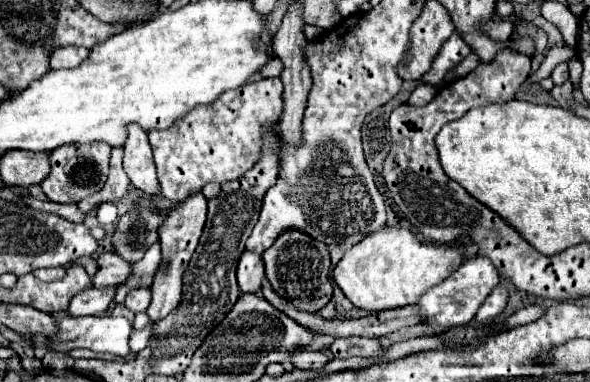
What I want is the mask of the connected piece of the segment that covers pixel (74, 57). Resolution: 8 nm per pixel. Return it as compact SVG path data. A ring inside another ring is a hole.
M60 47L56 53L50 55L50 67L52 69L72 69L80 67L88 59L86 47Z

